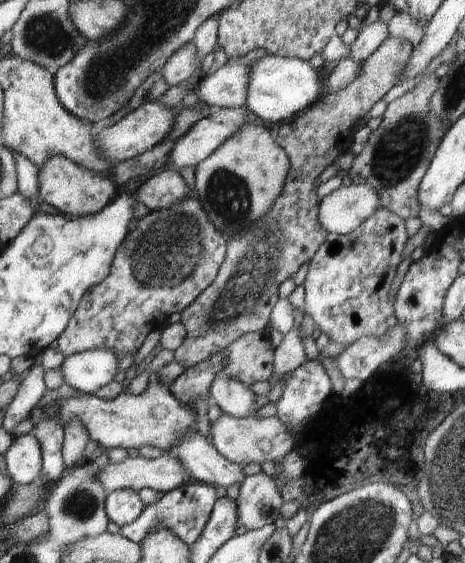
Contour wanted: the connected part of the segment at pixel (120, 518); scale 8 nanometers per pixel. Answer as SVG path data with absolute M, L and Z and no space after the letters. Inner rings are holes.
M132 489L116 490L107 494L105 500L106 516L110 522L120 527L136 520L145 509L138 492Z

